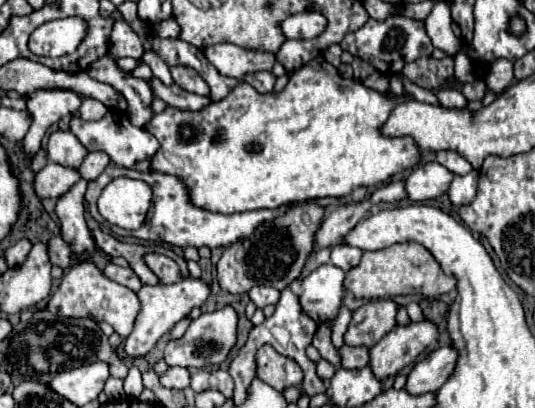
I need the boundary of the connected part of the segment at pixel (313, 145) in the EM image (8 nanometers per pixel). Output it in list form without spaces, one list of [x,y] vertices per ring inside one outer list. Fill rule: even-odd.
[[[316,56],[312,62],[304,64],[302,68],[294,70],[290,74],[290,80],[286,84],[286,88],[278,94],[260,94],[256,92],[250,84],[246,82],[240,82],[236,88],[230,90],[230,94],[220,100],[220,102],[212,102],[210,106],[206,106],[202,112],[182,112],[182,110],[176,110],[172,106],[168,106],[162,114],[156,114],[148,126],[148,130],[158,138],[160,142],[160,150],[152,156],[152,170],[160,170],[160,172],[166,172],[166,174],[174,174],[174,176],[180,176],[186,186],[190,188],[190,198],[192,202],[198,206],[198,208],[206,208],[206,210],[212,210],[212,212],[222,212],[222,214],[234,214],[234,212],[246,212],[246,210],[260,210],[260,208],[278,208],[282,204],[288,204],[288,202],[300,202],[300,200],[308,200],[308,198],[318,198],[318,196],[350,196],[356,188],[360,186],[376,186],[376,184],[382,184],[386,182],[390,176],[398,174],[398,172],[404,172],[406,168],[412,168],[418,164],[420,160],[420,150],[416,146],[416,142],[410,138],[410,136],[400,136],[400,138],[388,138],[380,132],[382,124],[388,120],[392,108],[400,102],[406,102],[410,100],[412,96],[408,92],[402,92],[400,96],[394,96],[394,94],[380,94],[372,88],[366,88],[364,84],[360,84],[358,80],[344,80],[338,70],[328,64],[324,60],[324,56]],[[216,132],[222,132],[222,140],[218,144],[212,142],[214,134]]]

